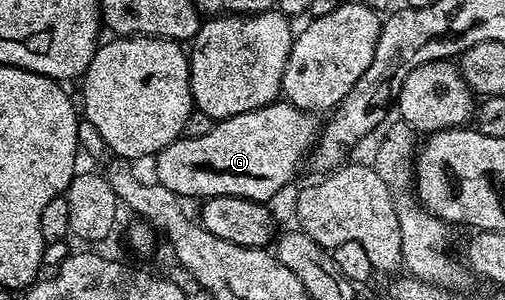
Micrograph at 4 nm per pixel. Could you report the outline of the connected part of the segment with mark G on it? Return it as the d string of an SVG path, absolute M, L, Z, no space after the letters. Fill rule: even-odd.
M274 102L251 110L247 114L235 114L226 120L219 120L214 123L212 130L203 134L203 138L195 138L194 136L182 135L180 140L168 144L162 152L158 152L155 157L157 163L157 176L155 176L156 183L167 186L167 190L171 190L175 194L192 198L192 196L201 196L200 198L208 198L211 196L246 196L249 200L259 200L262 202L269 202L272 196L277 196L293 179L297 176L297 171L301 168L301 163L306 163L307 157L312 153L319 135L318 117L311 112L304 112L301 108L296 108L294 104L288 102Z

